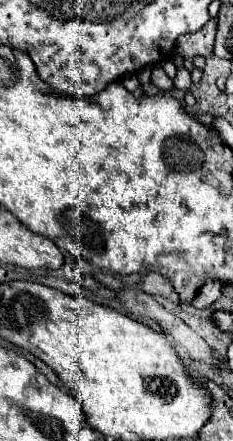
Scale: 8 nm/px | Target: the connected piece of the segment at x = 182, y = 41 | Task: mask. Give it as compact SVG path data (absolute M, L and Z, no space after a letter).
M209 19L209 23L205 27L201 27L201 31L197 33L187 33L181 35L177 41L177 53L183 59L193 61L197 55L201 57L209 57L213 51L213 39L215 39L215 19Z

